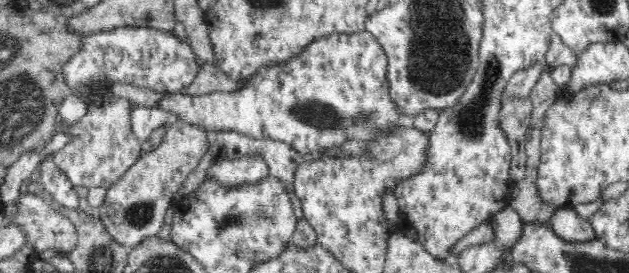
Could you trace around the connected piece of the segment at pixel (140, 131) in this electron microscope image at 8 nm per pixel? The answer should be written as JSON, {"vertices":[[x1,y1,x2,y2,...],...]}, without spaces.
{"vertices":[[136,106,130,110,130,126,131,134,139,141,145,142,151,136,151,132,156,126,168,121,171,125,178,120,171,111,165,111,159,106,155,107,139,107]]}

